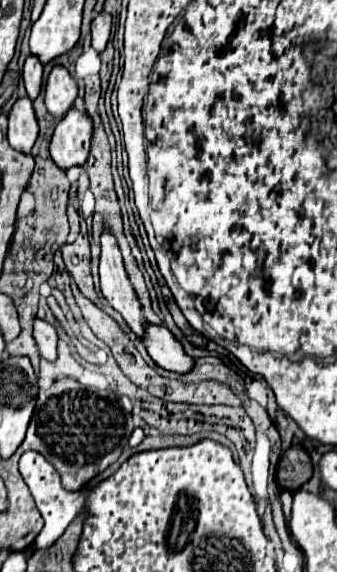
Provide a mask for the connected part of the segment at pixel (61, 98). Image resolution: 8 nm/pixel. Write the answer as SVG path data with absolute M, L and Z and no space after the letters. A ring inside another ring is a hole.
M54 66L50 72L48 84L46 84L46 108L48 112L60 120L64 114L74 106L74 100L78 96L78 84L72 80L68 70L64 66ZM76 86L76 92L74 92Z

